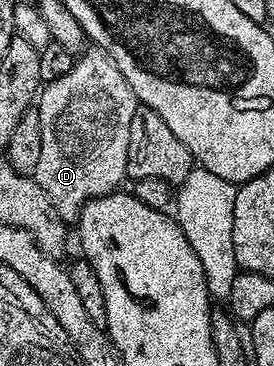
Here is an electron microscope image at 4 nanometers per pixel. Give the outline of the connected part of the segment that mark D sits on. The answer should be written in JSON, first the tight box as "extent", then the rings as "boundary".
{"extent":[33,46,139,224],"boundary":[[[91,46],[89,49],[82,51],[82,53],[73,60],[69,73],[56,80],[47,82],[45,86],[41,88],[40,94],[36,99],[36,110],[40,117],[40,165],[36,165],[36,173],[33,175],[33,179],[38,182],[40,189],[44,189],[44,193],[52,201],[56,213],[60,213],[60,217],[66,224],[73,224],[75,220],[77,220],[85,203],[89,203],[92,199],[98,199],[101,195],[111,195],[111,193],[119,190],[119,188],[123,186],[122,179],[125,180],[127,178],[126,162],[128,161],[128,145],[130,144],[132,117],[136,113],[136,109],[139,105],[139,101],[132,93],[132,89],[128,85],[124,73],[120,73],[116,61],[112,61],[112,57],[109,53],[103,51],[101,47]]]}

